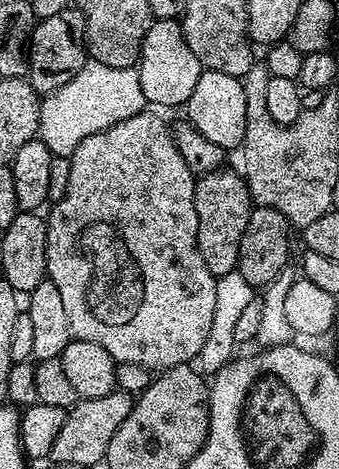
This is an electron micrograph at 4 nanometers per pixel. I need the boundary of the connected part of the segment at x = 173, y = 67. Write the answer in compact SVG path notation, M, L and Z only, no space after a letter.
M153 19L149 23L140 59L138 71L142 82L142 94L149 105L160 108L176 108L187 105L190 94L194 94L194 86L198 86L198 78L202 71L200 59L186 46L184 29L176 20Z

